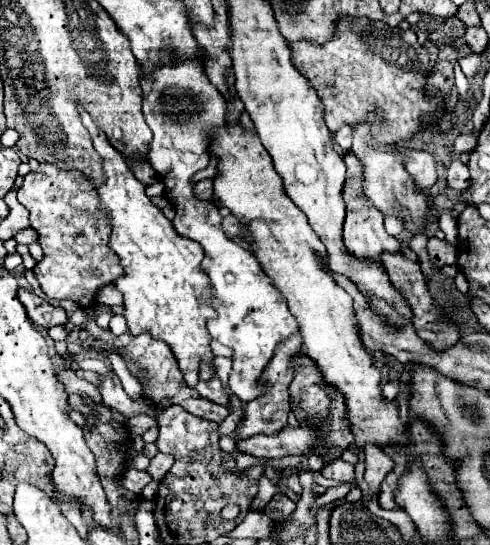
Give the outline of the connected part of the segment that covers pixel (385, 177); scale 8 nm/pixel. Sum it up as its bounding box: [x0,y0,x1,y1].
[350,121,428,231]

